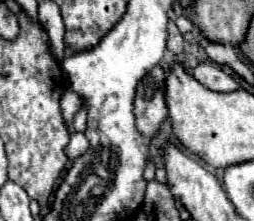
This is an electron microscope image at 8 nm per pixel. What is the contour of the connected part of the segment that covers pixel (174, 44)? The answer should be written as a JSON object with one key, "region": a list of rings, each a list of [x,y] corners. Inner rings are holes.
{"region":[[[169,20],[169,40],[167,40],[167,48],[175,54],[183,52],[183,34],[179,32],[179,28],[175,26],[173,20]]]}

